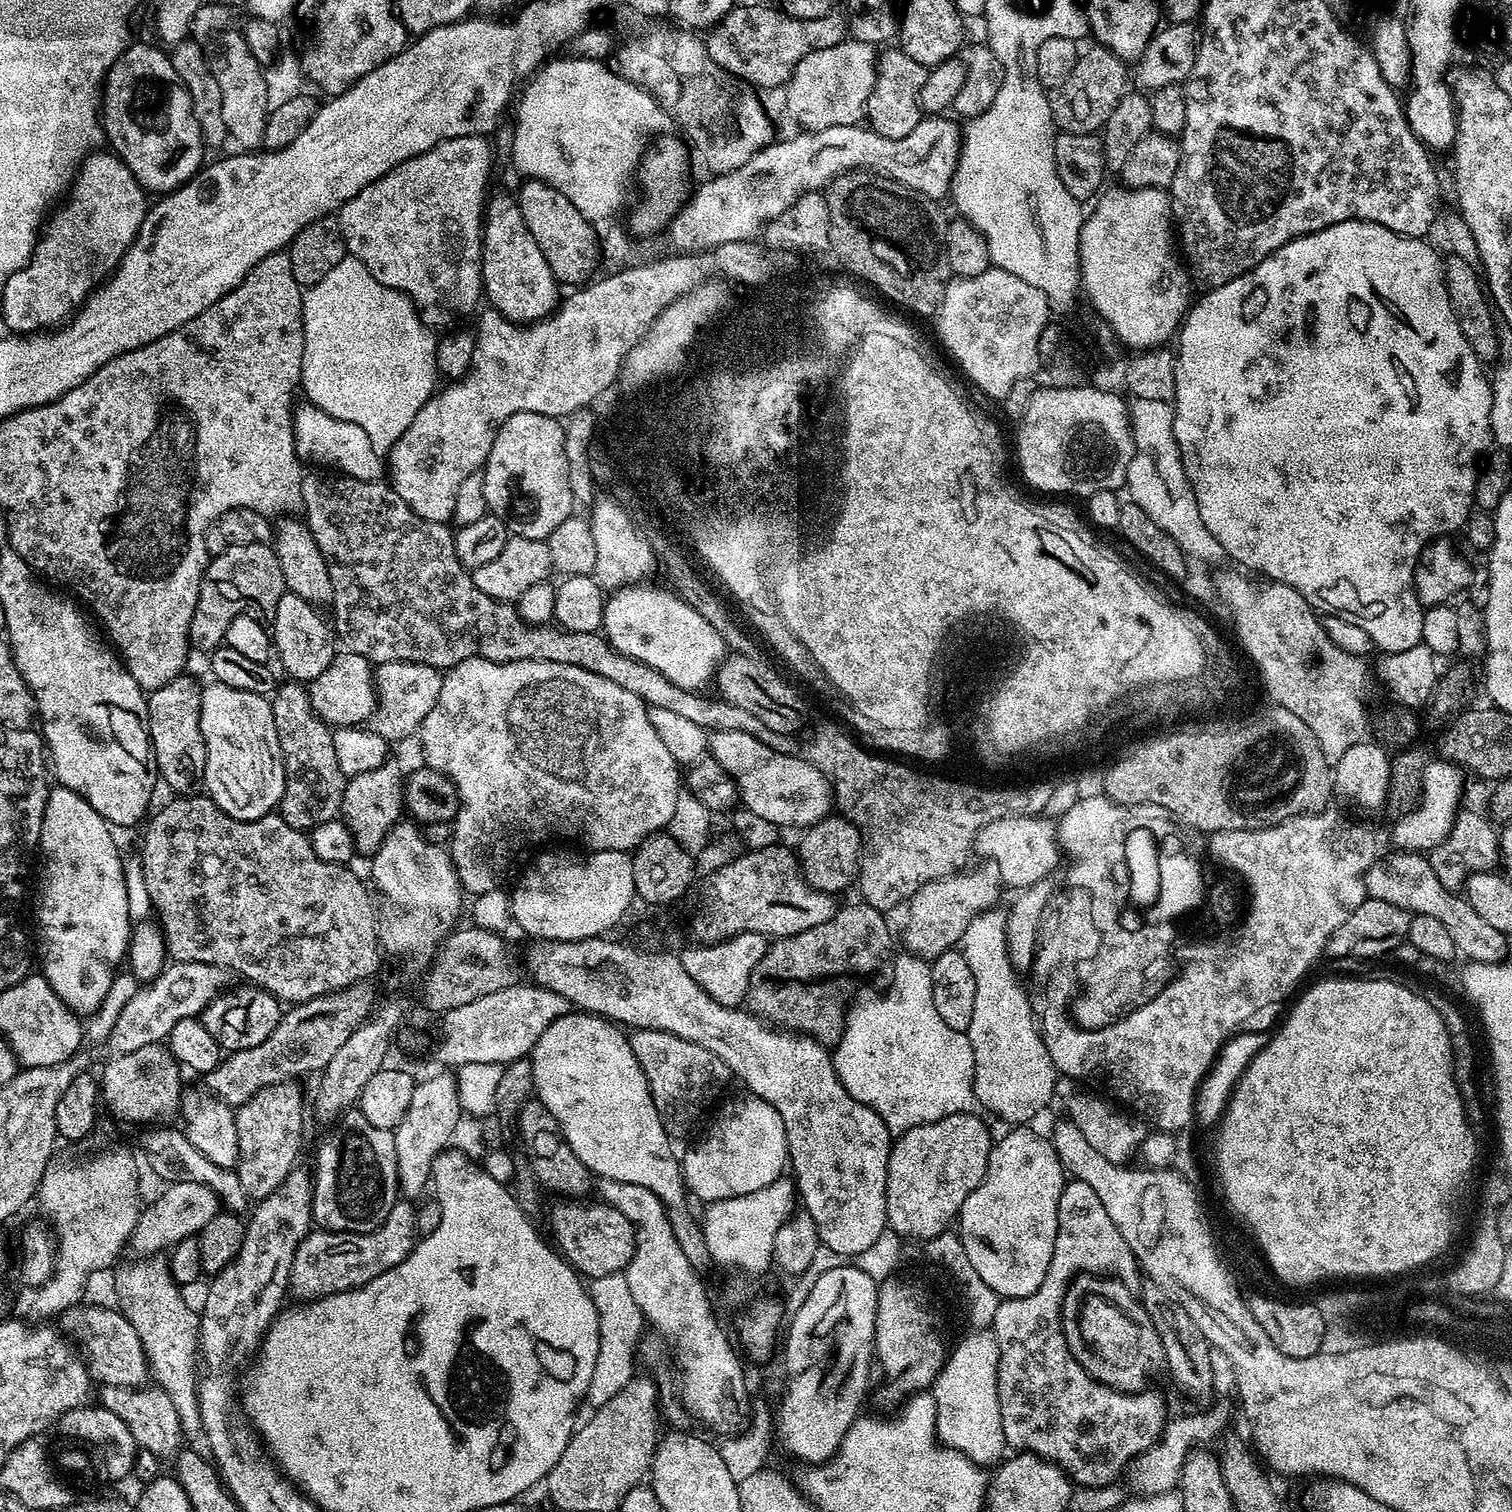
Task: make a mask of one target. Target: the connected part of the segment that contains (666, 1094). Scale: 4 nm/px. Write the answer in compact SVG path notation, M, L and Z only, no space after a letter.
M656 1028L635 1029L628 1036L628 1041L630 1050L634 1050L634 1058L638 1058L638 1066L642 1066L642 1074L646 1074L646 1082L650 1086L658 1118L662 1118L662 1126L668 1131L669 1137L686 1135L692 1123L712 1103L717 1103L716 1095L730 1081L726 1062L702 1046Z

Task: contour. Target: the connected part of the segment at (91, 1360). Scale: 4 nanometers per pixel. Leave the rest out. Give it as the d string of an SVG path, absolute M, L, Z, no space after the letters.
M81 1302L65 1309L59 1314L58 1322L61 1324L59 1327L82 1349L89 1373L104 1386L139 1388L147 1385L150 1380L149 1366L137 1331L122 1311L115 1307L103 1308L100 1304L88 1303Z

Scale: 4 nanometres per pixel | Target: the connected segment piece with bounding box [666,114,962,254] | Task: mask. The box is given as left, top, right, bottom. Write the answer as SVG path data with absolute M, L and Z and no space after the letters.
M944 114L922 118L906 138L886 138L863 123L830 126L817 132L801 131L801 136L775 142L755 152L742 166L713 175L700 189L693 191L666 229L673 249L684 254L721 248L726 242L756 240L767 224L794 203L803 192L820 192L836 176L857 169L875 172L897 180L920 194L939 201L952 187L952 175L960 160L962 128Z

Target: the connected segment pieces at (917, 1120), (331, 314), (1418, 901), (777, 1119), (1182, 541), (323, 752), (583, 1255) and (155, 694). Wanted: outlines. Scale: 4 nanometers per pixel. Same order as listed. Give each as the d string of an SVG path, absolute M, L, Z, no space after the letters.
M912 953L902 954L895 957L891 982L883 992L864 988L856 994L844 1018L844 1033L831 1053L843 1088L858 1102L868 1104L893 1134L954 1114L976 1114L982 1108L974 1090L974 1049L968 1033L955 1032L942 1022L934 1005L931 965Z
M345 255L344 260L338 262L338 266L334 266L334 270L330 270L330 274L326 274L326 278L322 278L322 282L311 285L304 292L302 322L304 323L304 353L302 354L300 378L302 392L308 395L305 396L307 401L322 410L326 410L326 414L330 414L334 418L342 418L342 422L354 422L354 426L362 426L362 430L366 432L366 438L370 438L370 446L374 446L376 452L387 454L394 446L394 442L398 442L398 438L402 438L402 434L410 426L410 422L414 422L414 418L422 410L425 402L431 398L433 392L437 391L437 337L434 335L433 329L427 328L420 320L420 313L416 311L415 304L412 303L412 299L407 294L394 290L390 286L382 286L378 282L378 278L374 278L374 274L370 274L366 265L349 255Z
M1403 850L1393 853L1393 856L1381 855L1364 876L1364 886L1371 899L1390 902L1418 916L1438 918L1438 922L1446 926L1446 934L1450 934L1450 938L1456 943L1457 953L1461 957L1465 956L1465 961L1499 964L1505 959L1504 950L1507 944L1510 944L1509 939L1498 930L1494 930L1494 926L1489 926L1463 895L1446 890L1446 886L1438 882L1438 874L1434 874L1427 855Z
M743 1094L729 1104L719 1105L720 1113L697 1144L685 1150L680 1160L684 1186L703 1202L738 1198L762 1190L785 1175L789 1163L786 1130L782 1118L761 1096Z
M1135 398L1128 406L1128 423L1132 426L1134 454L1130 458L1126 492L1130 500L1142 508L1173 539L1184 555L1204 564L1225 563L1226 557L1218 538L1206 530L1192 483L1186 478L1178 442L1174 434L1175 407L1169 401Z
M300 682L287 683L281 683L270 696L274 725L278 730L278 742L281 744L281 758L285 764L285 792L278 805L278 814L290 826L301 830L311 830L322 822L339 817L346 778L334 754L333 729L310 706L307 687Z
M560 1198L557 1201L557 1204L552 1208L552 1213L548 1216L548 1220L552 1223L553 1238L551 1237L551 1239L560 1255L584 1278L598 1279L602 1278L603 1275L615 1272L623 1273L624 1269L628 1267L630 1258L634 1258L634 1232L626 1214L614 1210L603 1202L584 1204L588 1202L581 1202L576 1198Z
M182 674L166 686L147 693L148 702L148 733L152 739L152 758L155 771L159 779L164 780L173 788L176 794L192 794L201 787L206 770L206 742L202 738L202 726L200 725L200 689L201 681L191 680L188 674Z

